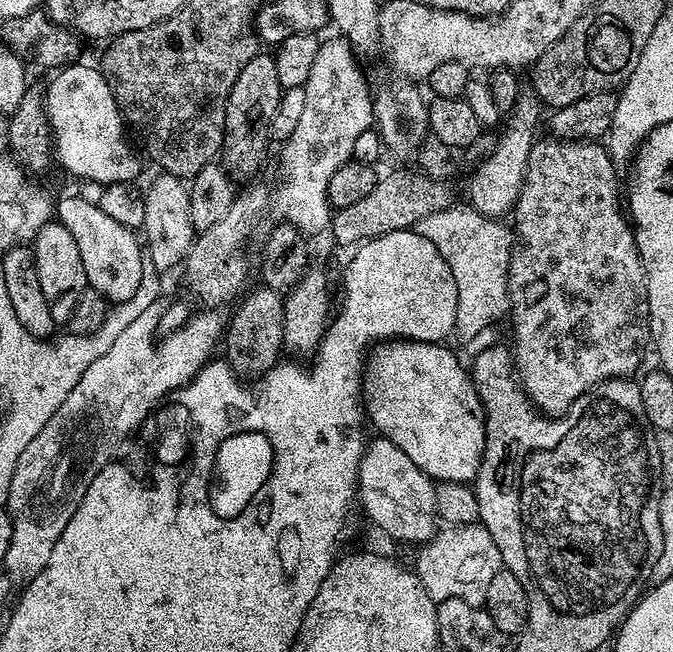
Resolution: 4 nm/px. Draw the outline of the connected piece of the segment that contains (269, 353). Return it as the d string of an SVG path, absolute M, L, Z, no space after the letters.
M263 286L247 292L243 293L242 299L235 305L237 308L232 320L230 316L227 321L222 337L222 356L237 376L259 378L281 359L280 352L284 348L284 296L273 288Z

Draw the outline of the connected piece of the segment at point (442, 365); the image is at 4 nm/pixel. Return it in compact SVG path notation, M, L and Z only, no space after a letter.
M385 340L373 343L367 353L364 365L362 403L371 427L373 424L380 431L377 433L383 439L394 442L394 446L398 446L398 450L402 450L402 454L406 454L406 458L410 458L410 462L414 462L414 466L418 466L418 470L422 470L431 480L446 484L468 484L475 481L476 472L480 468L480 456L484 453L484 407L472 385L469 369L465 365L463 368L460 365L459 358L450 349L444 347L448 346L440 342L431 344L430 342L418 342L417 340Z

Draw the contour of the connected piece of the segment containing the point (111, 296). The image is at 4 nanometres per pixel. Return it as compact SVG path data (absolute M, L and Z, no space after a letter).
M64 196L61 200L59 198L54 216L59 224L70 230L74 242L78 242L78 254L82 254L82 270L86 270L88 287L98 290L98 294L105 296L109 302L130 299L138 290L138 282L142 282L142 258L146 252L142 247L141 237L133 229L114 222L114 218L108 217L99 203L92 201L91 204L84 196Z

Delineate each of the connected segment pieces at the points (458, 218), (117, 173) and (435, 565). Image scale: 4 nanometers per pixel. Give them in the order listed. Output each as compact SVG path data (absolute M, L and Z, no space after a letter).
M456 202L451 208L430 214L416 223L414 230L422 238L430 238L446 258L450 274L454 274L454 286L458 286L458 314L455 335L464 340L480 336L491 324L507 317L510 312L508 302L508 271L512 261L514 232L499 219L484 216L468 202Z
M80 63L59 69L45 89L47 121L57 163L59 160L72 175L96 182L98 186L135 181L143 159L137 147L132 146L133 141L124 138L125 120L113 91L99 67Z
M478 522L443 527L419 552L414 570L423 589L436 603L459 598L462 602L483 607L487 587L500 567L503 567L501 552L496 550L490 532Z

